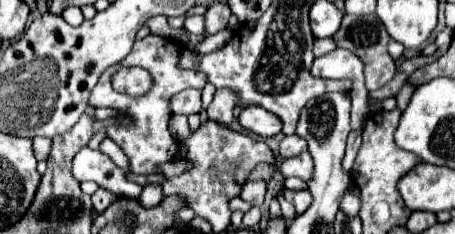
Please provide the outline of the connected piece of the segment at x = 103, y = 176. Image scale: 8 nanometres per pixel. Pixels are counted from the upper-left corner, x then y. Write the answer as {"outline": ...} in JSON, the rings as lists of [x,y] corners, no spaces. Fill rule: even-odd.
{"outline":[[[81,149],[73,159],[73,175],[77,181],[95,181],[99,187],[117,197],[139,197],[143,187],[125,179],[125,173],[101,151]]]}

